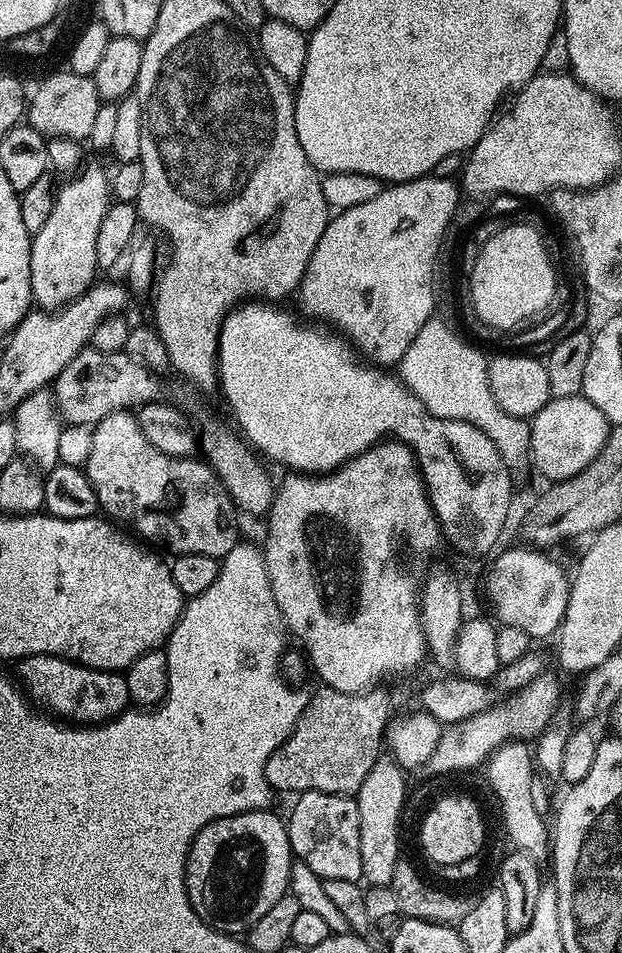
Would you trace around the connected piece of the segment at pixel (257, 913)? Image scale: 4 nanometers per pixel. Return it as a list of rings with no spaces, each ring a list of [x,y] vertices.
[[[270,810],[243,812],[226,818],[218,818],[210,822],[194,838],[188,848],[186,862],[186,894],[190,898],[190,906],[211,928],[229,934],[244,934],[254,926],[289,891],[290,881],[294,876],[294,857],[288,826],[283,819],[278,820]]]

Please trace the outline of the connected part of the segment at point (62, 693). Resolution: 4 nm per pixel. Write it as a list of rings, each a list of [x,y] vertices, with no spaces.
[[[50,654],[26,656],[15,665],[15,668],[15,675],[23,691],[41,709],[52,708],[51,715],[61,721],[71,722],[77,726],[95,726],[105,724],[107,720],[115,720],[122,713],[129,711],[130,699],[126,676],[119,672],[87,668],[75,664],[72,660],[64,660],[60,656]]]

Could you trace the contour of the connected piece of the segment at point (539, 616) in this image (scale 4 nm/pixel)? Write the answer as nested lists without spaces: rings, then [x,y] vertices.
[[[531,546],[508,548],[501,556],[491,557],[492,565],[484,576],[484,596],[492,607],[491,615],[503,626],[518,626],[518,630],[526,630],[526,634],[533,638],[548,636],[557,631],[566,614],[568,605],[569,577],[551,560],[549,553],[537,550]]]

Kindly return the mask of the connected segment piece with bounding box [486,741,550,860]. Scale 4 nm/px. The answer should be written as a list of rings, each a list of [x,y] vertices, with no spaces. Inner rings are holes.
[[[508,741],[496,749],[486,762],[488,780],[502,808],[506,832],[517,851],[530,853],[537,860],[550,850],[550,828],[545,817],[538,814],[531,800],[531,787],[536,779],[534,756],[525,741]]]

